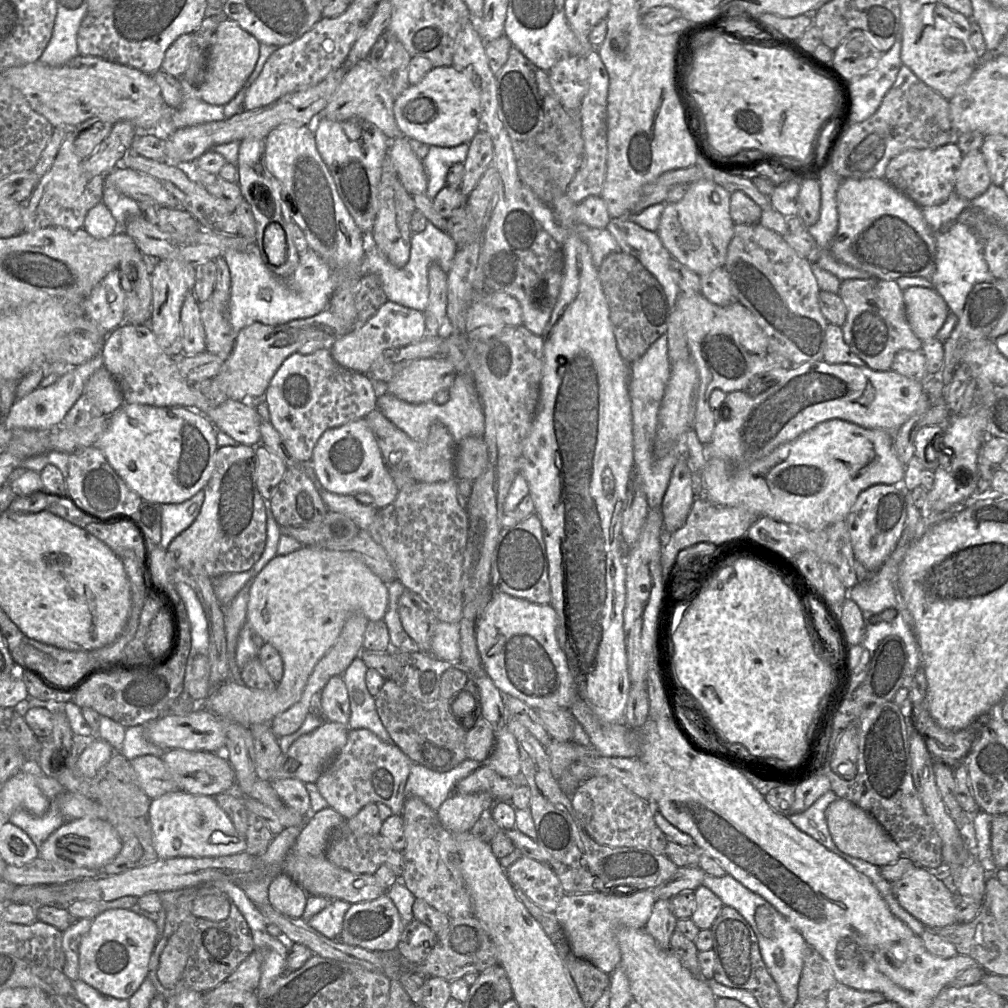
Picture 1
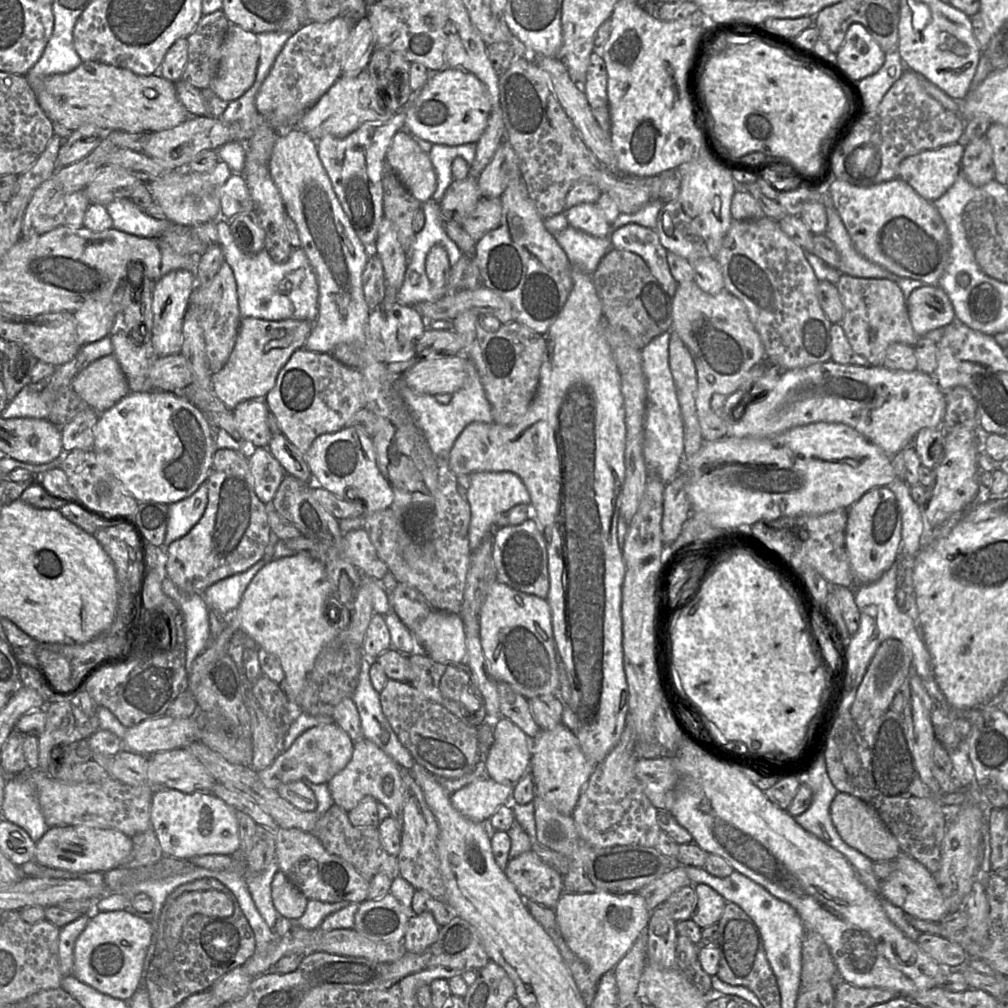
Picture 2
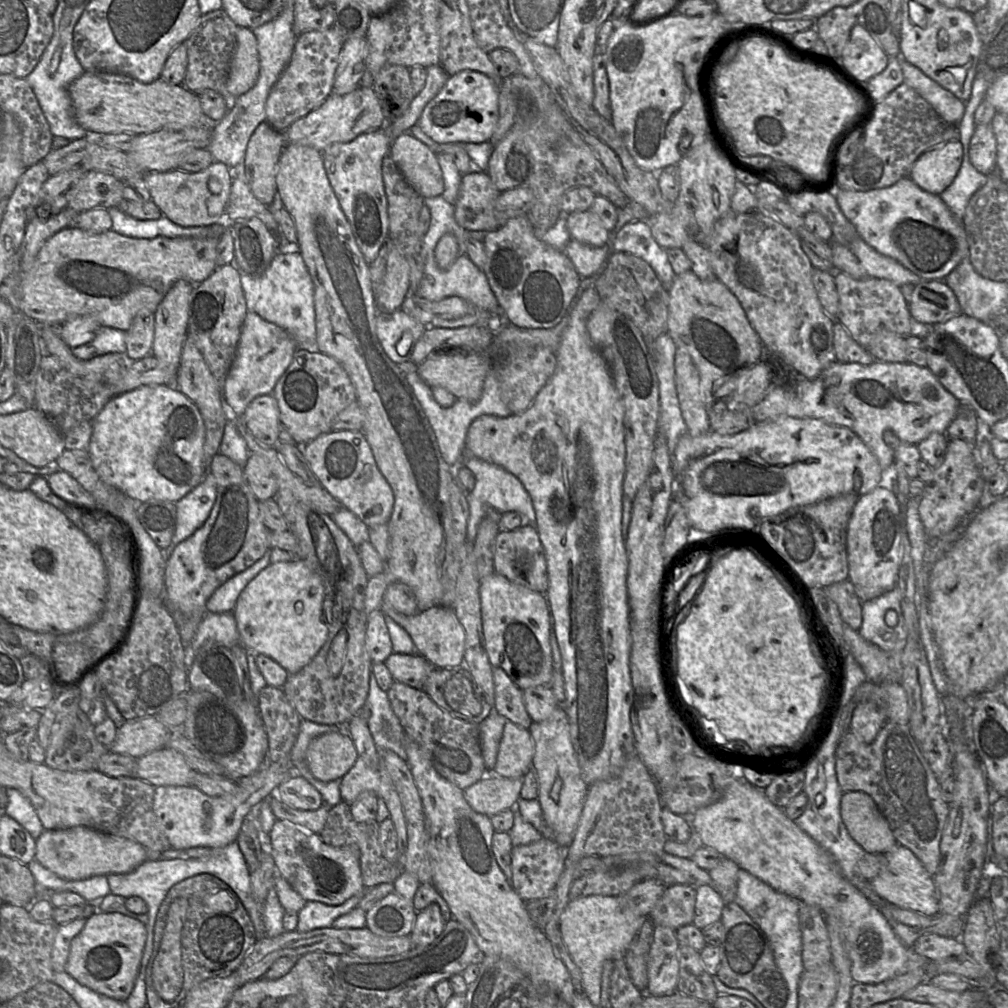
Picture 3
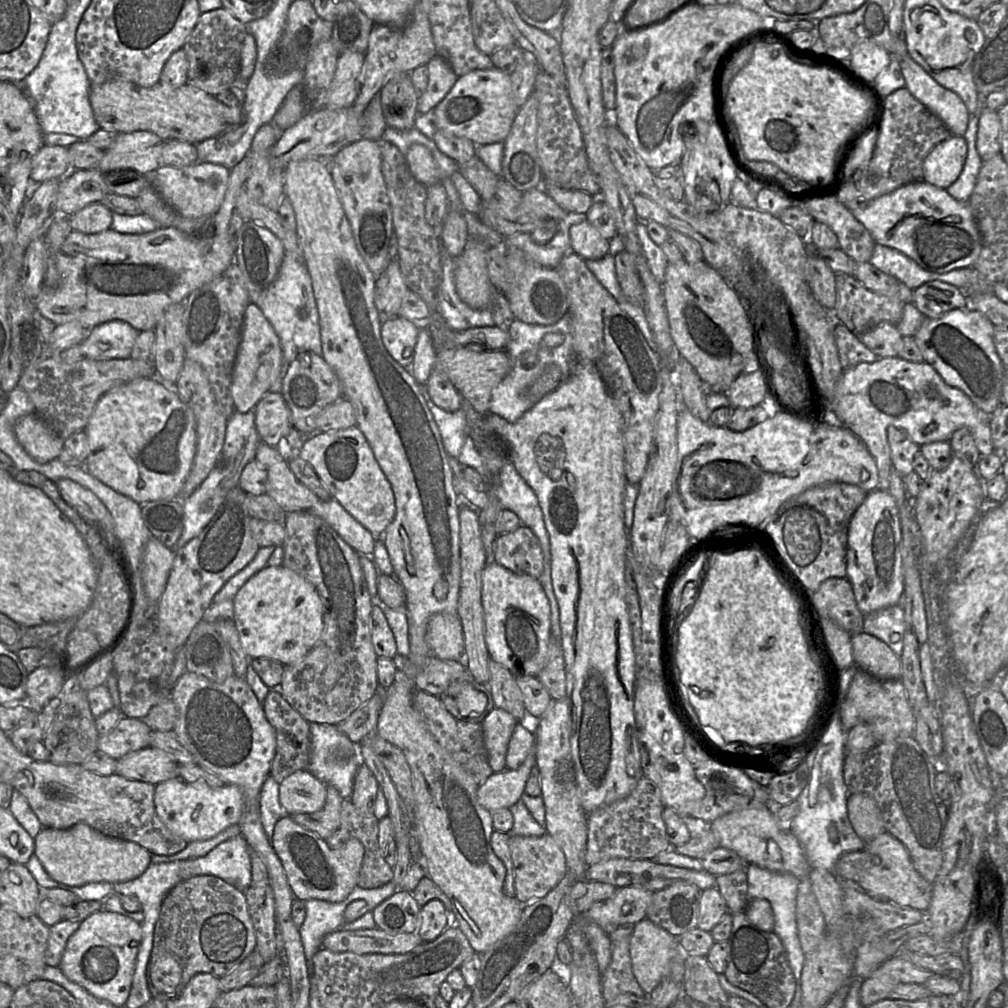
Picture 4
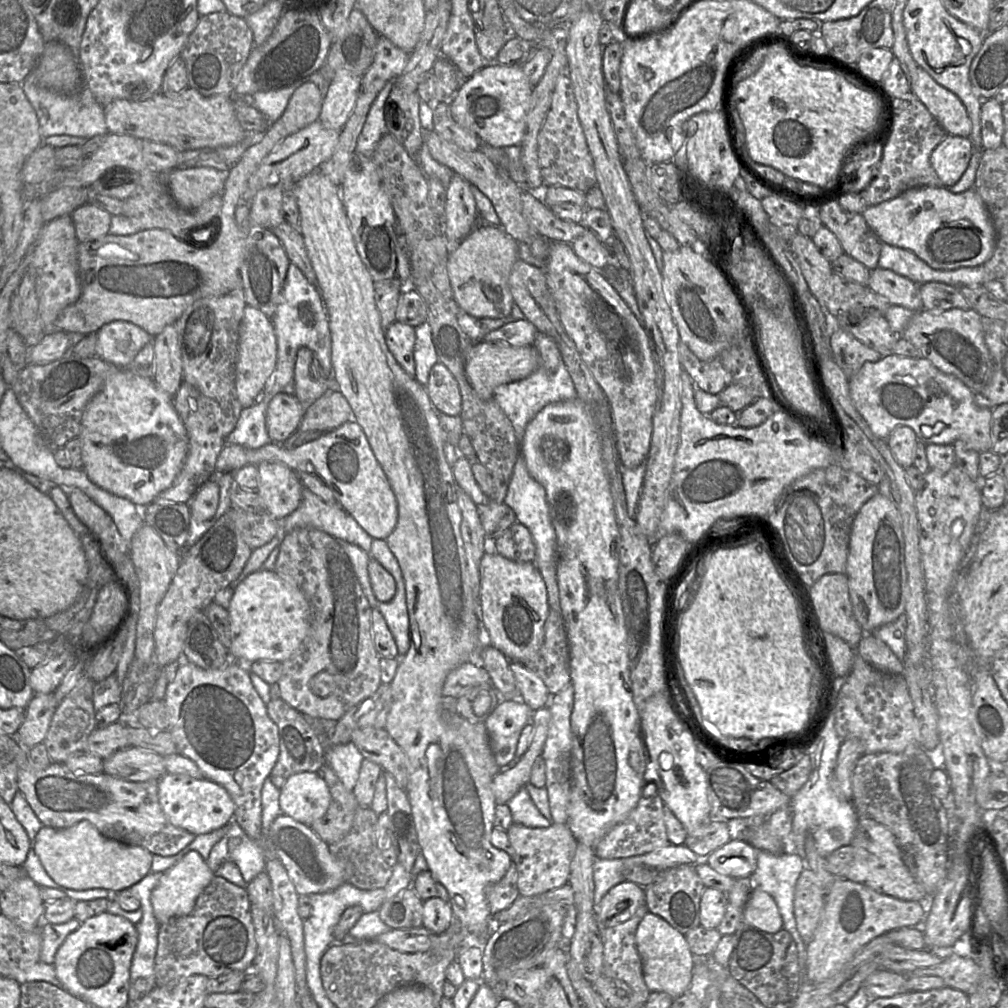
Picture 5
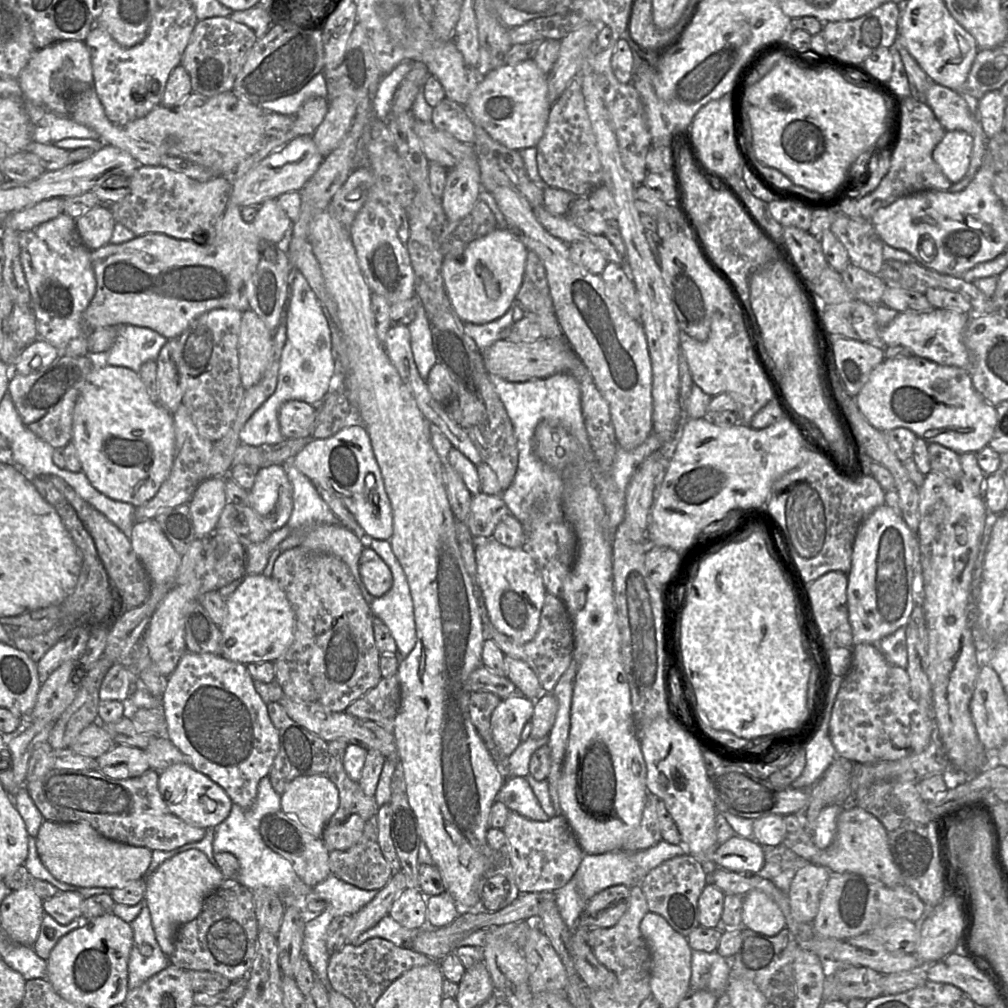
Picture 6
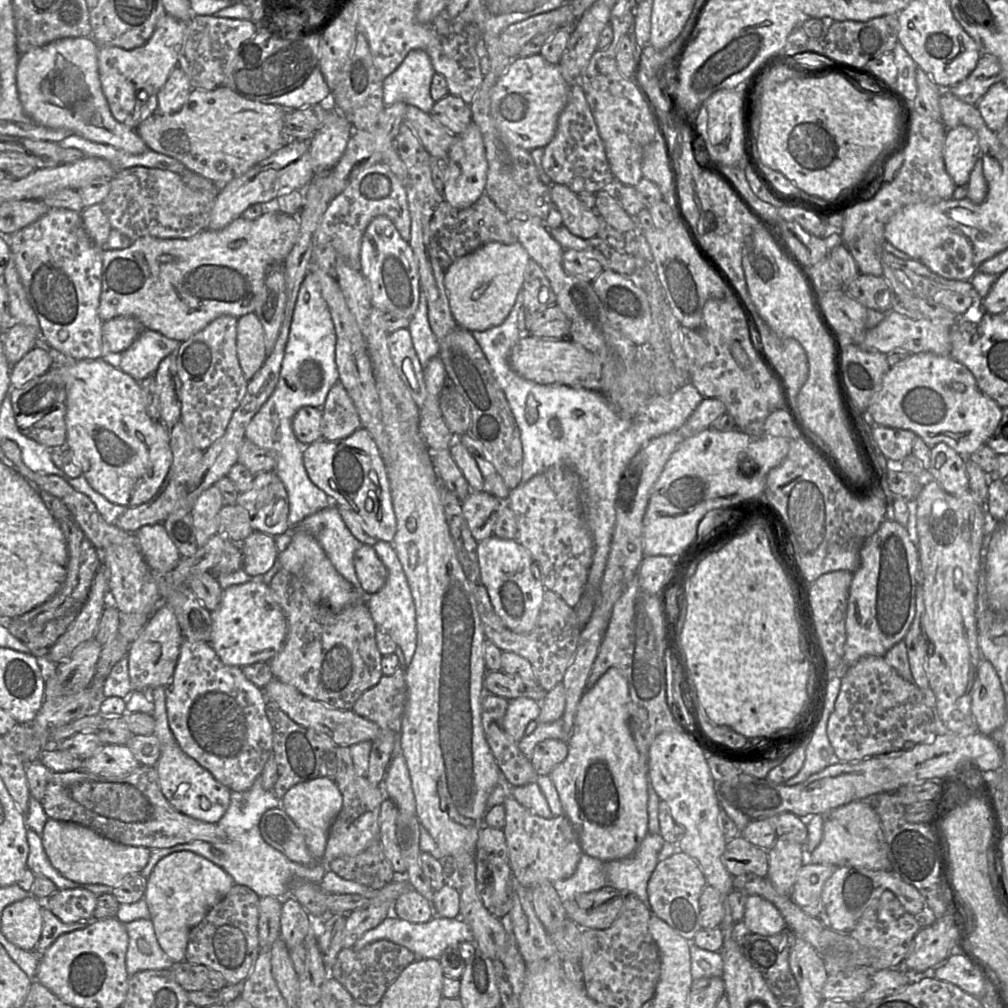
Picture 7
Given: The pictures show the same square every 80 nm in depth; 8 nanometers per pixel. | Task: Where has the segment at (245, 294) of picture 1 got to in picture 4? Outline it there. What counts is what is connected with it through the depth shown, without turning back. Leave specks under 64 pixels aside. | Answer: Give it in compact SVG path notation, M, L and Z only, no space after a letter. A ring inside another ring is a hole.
M286 253L276 279L255 304L261 309L279 337L284 374L299 353L314 352L322 356L319 314L312 279L304 263Z

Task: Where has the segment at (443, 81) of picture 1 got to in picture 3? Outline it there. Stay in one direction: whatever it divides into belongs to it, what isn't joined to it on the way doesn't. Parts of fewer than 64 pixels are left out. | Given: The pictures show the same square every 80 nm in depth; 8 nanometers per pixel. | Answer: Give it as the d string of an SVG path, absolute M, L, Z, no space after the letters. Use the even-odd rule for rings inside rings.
M464 70L449 76L439 93L425 106L417 125L437 143L490 141L499 114L499 86L485 74Z

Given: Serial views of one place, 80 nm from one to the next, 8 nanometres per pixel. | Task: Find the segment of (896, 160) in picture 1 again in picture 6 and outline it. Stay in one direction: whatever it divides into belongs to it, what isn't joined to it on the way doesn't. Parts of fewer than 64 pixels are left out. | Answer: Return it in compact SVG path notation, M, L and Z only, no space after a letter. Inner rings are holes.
M950 131L934 148L932 158L946 178L955 184L967 175L972 149L971 135L963 131Z

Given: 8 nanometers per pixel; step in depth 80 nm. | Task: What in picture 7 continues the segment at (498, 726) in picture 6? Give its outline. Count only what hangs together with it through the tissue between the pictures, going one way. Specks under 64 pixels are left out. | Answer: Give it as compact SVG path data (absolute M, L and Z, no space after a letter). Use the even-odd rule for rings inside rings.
M519 697L509 700L507 711L502 721L504 731L519 742L524 737L528 724L537 720L540 711L540 702L534 699Z

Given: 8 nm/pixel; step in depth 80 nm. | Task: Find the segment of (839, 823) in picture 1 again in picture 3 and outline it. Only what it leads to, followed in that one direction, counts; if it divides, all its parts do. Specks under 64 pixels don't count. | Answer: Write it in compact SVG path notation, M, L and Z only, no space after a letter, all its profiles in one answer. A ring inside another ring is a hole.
M843 792L840 813L849 834L866 853L886 854L898 844L875 801L865 792Z

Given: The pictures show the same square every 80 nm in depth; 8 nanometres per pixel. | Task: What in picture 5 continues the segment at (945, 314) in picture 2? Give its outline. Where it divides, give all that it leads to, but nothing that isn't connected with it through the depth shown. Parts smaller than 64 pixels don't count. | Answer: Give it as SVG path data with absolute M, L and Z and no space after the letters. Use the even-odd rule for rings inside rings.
M928 282L919 285L923 308L930 311L945 311L952 308L969 310L971 306L958 288L941 283Z

